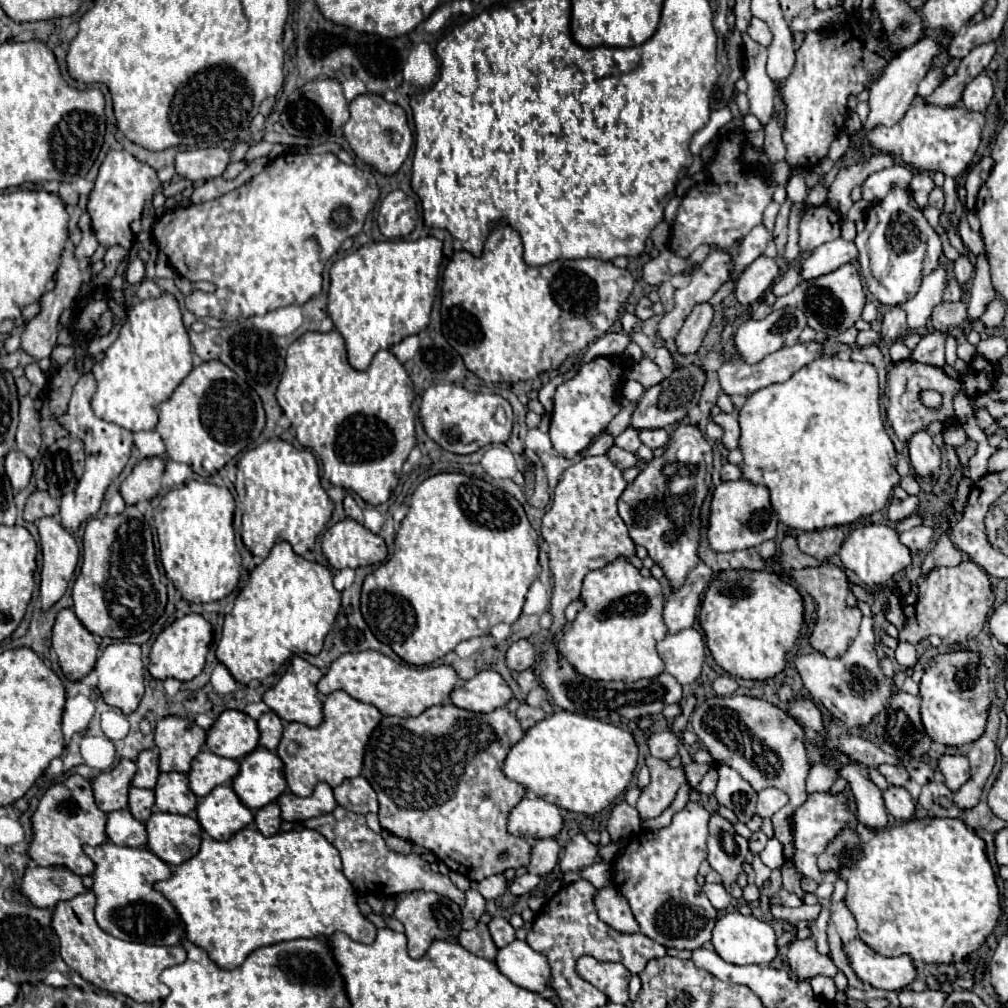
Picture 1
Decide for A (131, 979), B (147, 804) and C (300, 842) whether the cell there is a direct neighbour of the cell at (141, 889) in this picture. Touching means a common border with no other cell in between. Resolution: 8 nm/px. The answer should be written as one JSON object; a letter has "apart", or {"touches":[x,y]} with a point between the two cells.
{"A":{"touches":[119,937]},"B":"apart","C":{"touches":[170,903]}}

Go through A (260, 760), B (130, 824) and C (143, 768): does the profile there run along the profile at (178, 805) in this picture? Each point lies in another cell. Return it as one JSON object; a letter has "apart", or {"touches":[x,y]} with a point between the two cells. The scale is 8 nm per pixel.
{"A":"apart","B":"apart","C":{"touches":[156,780]}}

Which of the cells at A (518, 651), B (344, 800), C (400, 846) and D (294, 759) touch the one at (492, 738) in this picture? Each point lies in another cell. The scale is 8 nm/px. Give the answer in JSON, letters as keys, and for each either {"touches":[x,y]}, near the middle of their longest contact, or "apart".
{"A":"apart","B":{"touches":[372,789]},"C":{"touches":[402,837]},"D":{"touches":[366,744]}}

